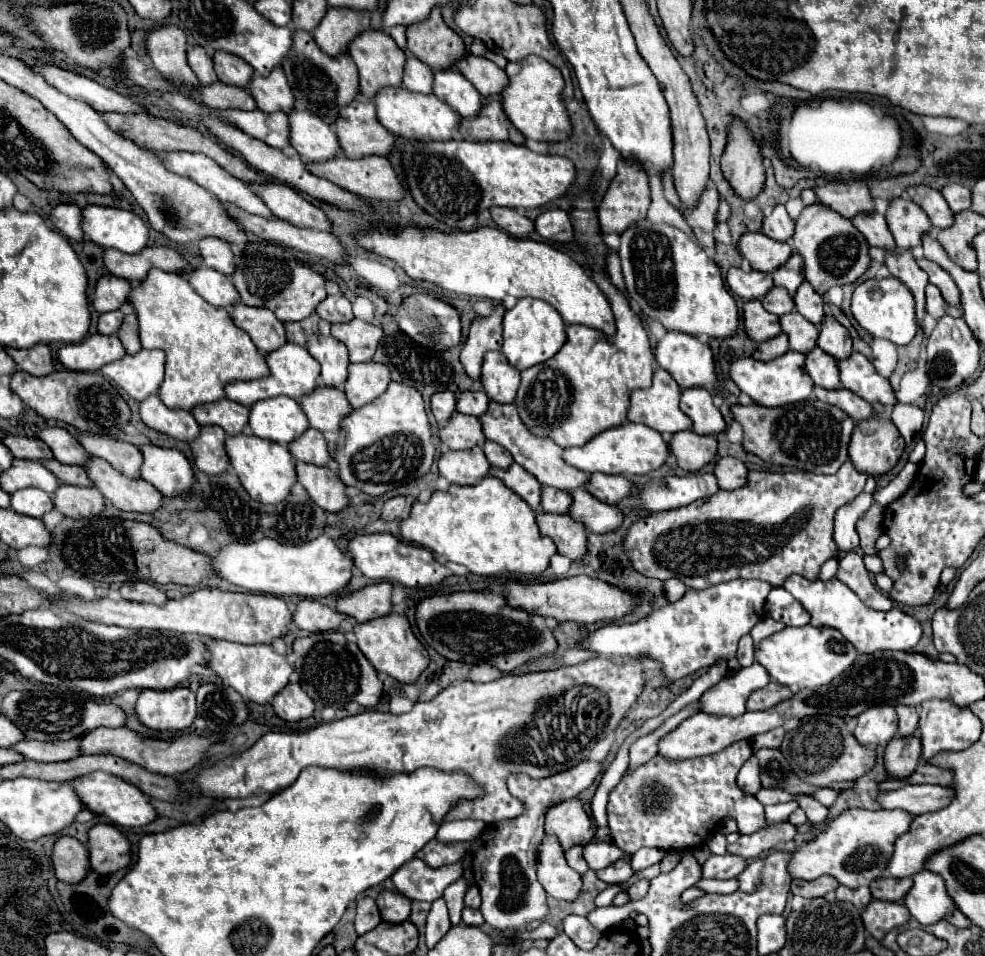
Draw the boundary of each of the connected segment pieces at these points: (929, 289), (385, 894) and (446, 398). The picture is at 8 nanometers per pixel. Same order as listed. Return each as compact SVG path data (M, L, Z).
M928 284L926 286L926 312L934 318L934 320L938 320L938 318L942 318L942 316L954 316L954 318L960 318L962 316L962 310L960 310L960 306L950 306L944 298L942 298L942 294L938 294L938 288L934 286L934 284Z
M382 890L376 898L378 902L378 908L382 912L382 920L384 922L390 922L390 924L400 924L404 920L408 920L410 916L410 906L412 906L412 900L402 896L400 892L396 890Z
M450 390L432 394L430 410L432 410L434 418L438 420L438 424L446 424L446 420L450 420L450 416L456 412L454 402L456 402L456 394L450 394Z

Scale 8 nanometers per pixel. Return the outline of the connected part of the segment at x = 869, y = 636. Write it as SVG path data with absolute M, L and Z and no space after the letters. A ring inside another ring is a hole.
M790 576L784 582L784 590L788 590L812 616L812 626L830 626L842 632L842 636L860 652L872 654L876 650L912 650L922 636L922 626L916 618L908 616L900 608L892 608L888 612L870 610L846 584L832 578L828 582L806 580L802 576Z

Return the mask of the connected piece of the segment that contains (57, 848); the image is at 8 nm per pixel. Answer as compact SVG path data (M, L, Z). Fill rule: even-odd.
M62 836L54 844L52 862L54 862L56 878L62 882L68 882L68 884L82 882L86 878L86 874L90 872L88 848L70 836Z

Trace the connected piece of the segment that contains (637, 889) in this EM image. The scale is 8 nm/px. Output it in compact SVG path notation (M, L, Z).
M638 880L638 882L634 882L632 886L628 886L628 896L630 896L630 902L634 902L634 900L638 900L638 898L642 898L644 894L646 894L646 890L648 890L648 880Z

